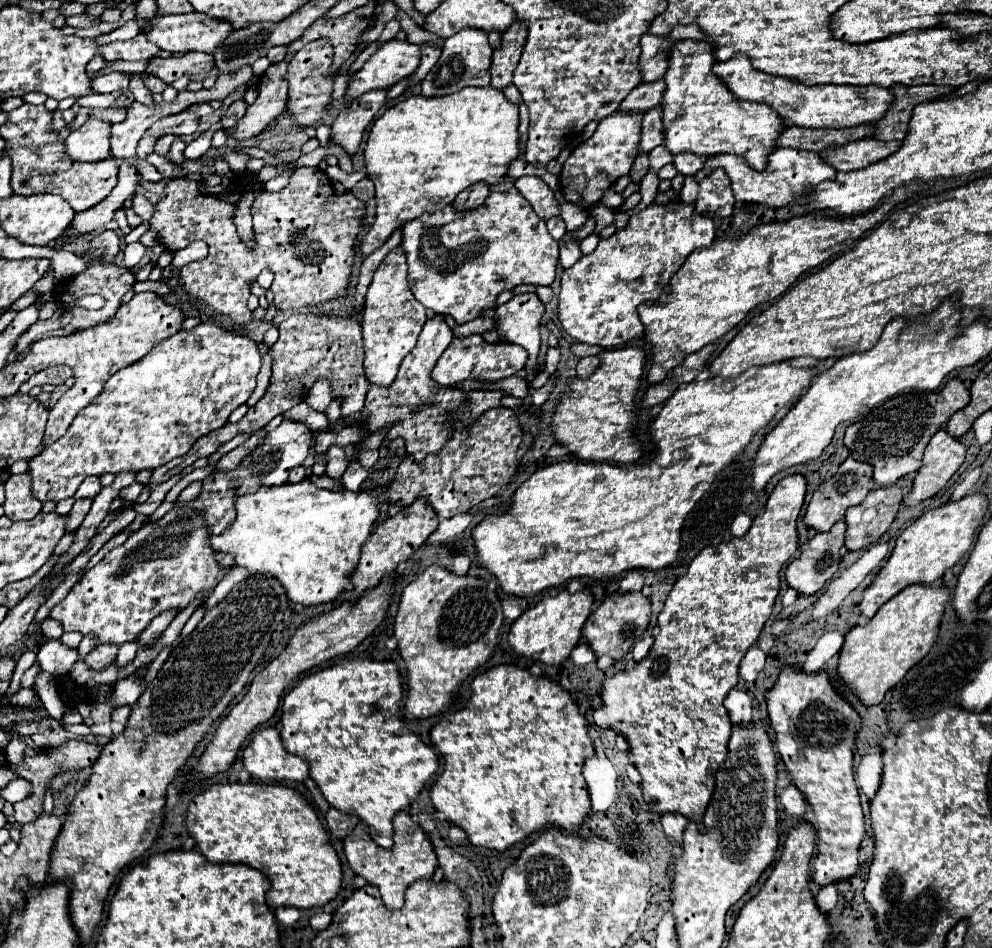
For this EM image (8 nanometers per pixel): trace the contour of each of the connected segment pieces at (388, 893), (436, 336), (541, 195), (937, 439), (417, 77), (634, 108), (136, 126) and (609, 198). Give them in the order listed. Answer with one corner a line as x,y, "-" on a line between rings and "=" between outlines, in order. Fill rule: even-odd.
399,812
395,816
393,830
395,830
395,834
393,834
395,846
391,850
379,848
369,838
369,830
363,822
359,822
355,826
355,830
349,836
345,836
345,840
343,840
343,852
345,852
345,858
351,866
351,870
357,876
363,876
367,880
367,884
377,886
381,890
381,900
383,900
385,908
389,908
389,910
403,906
403,894
409,884
413,884
415,880
429,880
433,876
433,872
437,870
437,858
435,858
435,852
431,848
427,834
421,830
421,826
417,822
413,822
409,818
407,812
=
435,316
425,322
417,346
405,356
401,362
397,380
389,388
381,388
377,384
369,386
365,406
361,410
361,422
355,422
355,426
365,428
373,434
383,430
385,438
383,442
391,442
395,438
403,438
407,456
411,456
415,462
425,460
427,454
437,454
449,436
455,432
455,420
463,428
471,428
487,410
501,406
501,400
505,396
503,390
461,390
451,386
441,386
431,378
431,372
441,356
441,352
449,346
449,340
453,338
451,328
445,324
443,316
=
523,176
523,178
517,178
515,186
531,202
533,210
543,220
549,220
551,216
557,216
559,214
557,200
553,198
551,188
539,176
=
937,430
925,448
923,466
913,480
911,492
903,498
903,504
915,506
925,498
935,496
959,470
963,460
965,446
945,430
=
421,44
421,64
417,68
417,72
411,76
409,86
413,86
415,82
421,82
425,78
425,74
431,70
431,66
439,60
441,56
441,46
439,44
=
663,80
657,82
649,82
649,84
639,84
637,88
633,88
627,98
619,104
619,110
623,112
649,112
649,108
655,108
661,100
661,92
665,90
=
177,98
173,102
161,102
155,106
143,106
139,102
133,102
135,106
127,110
127,118
123,122
111,124
111,156
115,160
135,160
137,162
137,142
145,134
147,128
159,118
177,114
185,110
189,104
177,104
=
607,188
607,190
603,192
603,196
601,196
601,204
605,204
605,206
611,208
611,210
617,210
623,202
625,202
625,198
623,198
621,194
617,194
613,188

